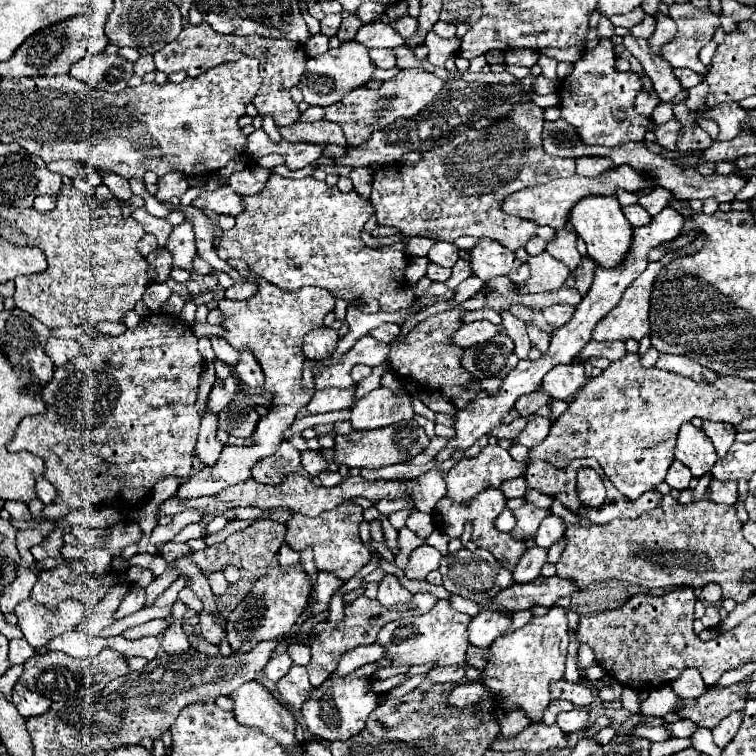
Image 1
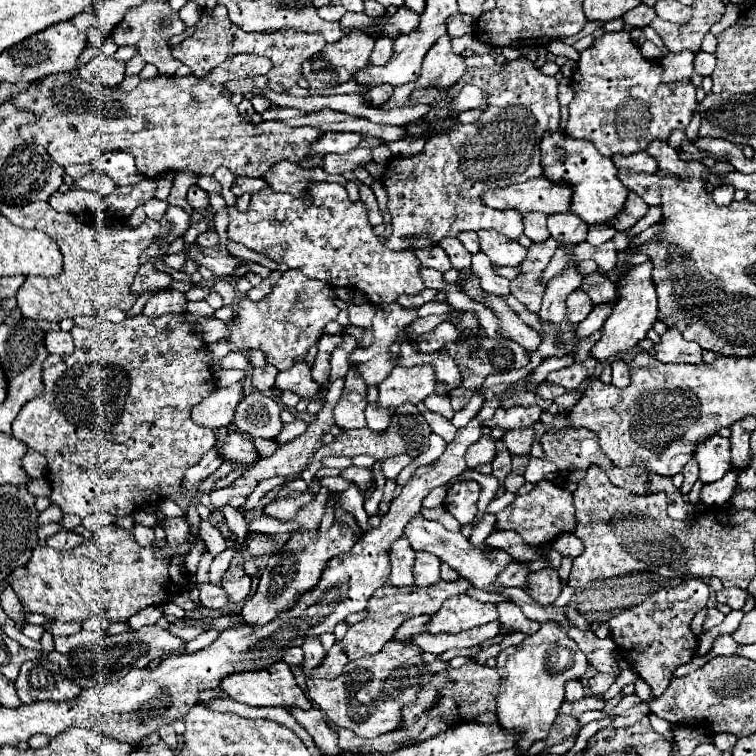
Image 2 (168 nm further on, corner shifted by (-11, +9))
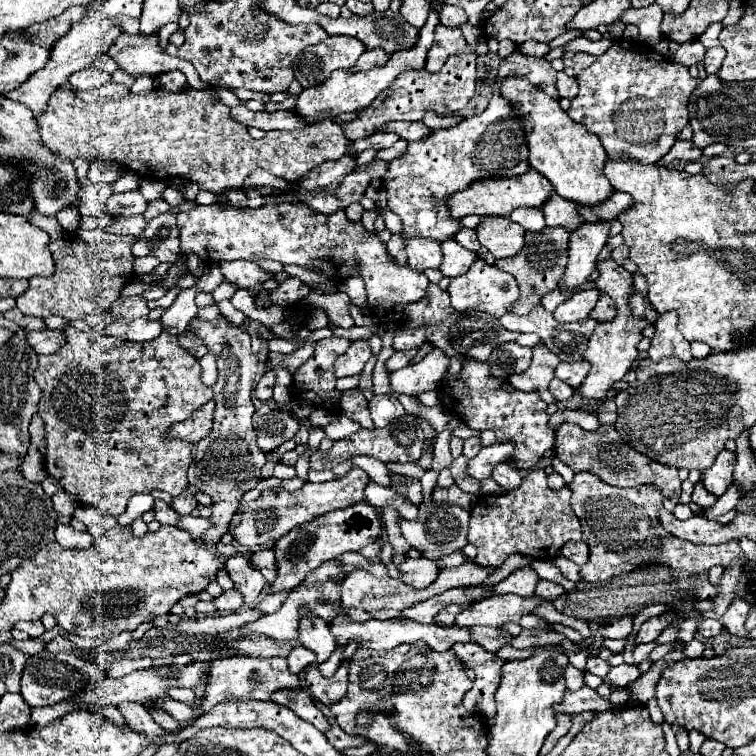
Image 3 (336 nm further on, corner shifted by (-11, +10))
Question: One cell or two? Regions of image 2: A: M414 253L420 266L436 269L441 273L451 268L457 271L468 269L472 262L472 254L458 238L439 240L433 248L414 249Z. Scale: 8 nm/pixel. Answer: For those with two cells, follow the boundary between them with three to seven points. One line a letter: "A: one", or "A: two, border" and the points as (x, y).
A: two, border (438, 243), (438, 246), (446, 254), (452, 267)

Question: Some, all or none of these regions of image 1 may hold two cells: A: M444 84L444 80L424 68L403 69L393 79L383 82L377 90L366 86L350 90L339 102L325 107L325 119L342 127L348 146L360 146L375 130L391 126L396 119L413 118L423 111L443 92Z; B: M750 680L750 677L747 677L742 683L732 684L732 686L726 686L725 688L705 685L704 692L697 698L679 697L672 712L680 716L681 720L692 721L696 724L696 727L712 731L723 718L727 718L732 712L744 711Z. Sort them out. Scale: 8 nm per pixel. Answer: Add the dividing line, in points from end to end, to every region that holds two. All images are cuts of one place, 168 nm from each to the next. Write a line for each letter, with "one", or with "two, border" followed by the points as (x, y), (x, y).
A: one
B: one

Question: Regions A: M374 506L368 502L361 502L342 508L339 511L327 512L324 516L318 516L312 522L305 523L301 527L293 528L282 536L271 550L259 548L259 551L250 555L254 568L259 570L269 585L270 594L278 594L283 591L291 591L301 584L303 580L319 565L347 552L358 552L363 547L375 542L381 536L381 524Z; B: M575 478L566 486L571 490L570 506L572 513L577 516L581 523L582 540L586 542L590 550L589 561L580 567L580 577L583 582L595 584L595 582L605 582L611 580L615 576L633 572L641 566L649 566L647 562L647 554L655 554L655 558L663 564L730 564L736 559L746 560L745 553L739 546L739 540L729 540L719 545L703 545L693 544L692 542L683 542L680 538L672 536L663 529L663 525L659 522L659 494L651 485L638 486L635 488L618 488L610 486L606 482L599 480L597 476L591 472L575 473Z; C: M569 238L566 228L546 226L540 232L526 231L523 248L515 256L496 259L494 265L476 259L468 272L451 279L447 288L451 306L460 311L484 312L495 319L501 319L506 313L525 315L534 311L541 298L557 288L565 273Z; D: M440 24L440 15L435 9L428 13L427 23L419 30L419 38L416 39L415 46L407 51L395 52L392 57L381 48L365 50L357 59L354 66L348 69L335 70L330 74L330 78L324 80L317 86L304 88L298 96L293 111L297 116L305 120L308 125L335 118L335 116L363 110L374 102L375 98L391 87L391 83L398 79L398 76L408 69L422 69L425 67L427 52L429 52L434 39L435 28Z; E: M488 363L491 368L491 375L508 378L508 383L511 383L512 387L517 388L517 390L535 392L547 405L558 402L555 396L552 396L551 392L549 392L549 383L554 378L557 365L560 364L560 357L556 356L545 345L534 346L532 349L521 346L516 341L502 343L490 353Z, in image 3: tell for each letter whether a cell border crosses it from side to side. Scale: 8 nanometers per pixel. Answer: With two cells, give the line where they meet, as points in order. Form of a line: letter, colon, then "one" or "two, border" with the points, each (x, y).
A: two, border (273, 549), (275, 578), (270, 585)
B: one
C: two, border (494, 266), (507, 271), (516, 281), (519, 293), (518, 298), (509, 308), (510, 312)
D: two, border (390, 58), (379, 67), (355, 72), (349, 70)
E: two, border (532, 349), (530, 363), (526, 370), (518, 374), (512, 374), (508, 379)

